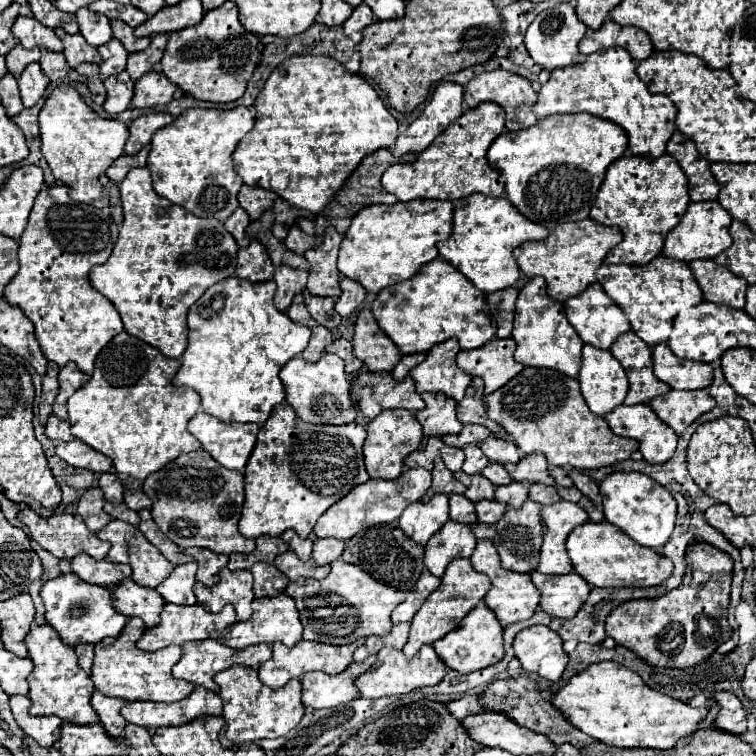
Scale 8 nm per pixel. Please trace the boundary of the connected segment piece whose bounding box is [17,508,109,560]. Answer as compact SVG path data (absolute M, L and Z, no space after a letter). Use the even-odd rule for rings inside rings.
M25 508L17 514L17 518L29 528L33 540L47 552L51 552L55 558L65 558L71 560L77 554L85 552L95 560L103 560L109 552L109 542L101 542L93 532L89 532L89 528L85 526L85 522L79 516L71 516L71 514L53 514L51 518L41 518L37 514L33 514L31 508Z

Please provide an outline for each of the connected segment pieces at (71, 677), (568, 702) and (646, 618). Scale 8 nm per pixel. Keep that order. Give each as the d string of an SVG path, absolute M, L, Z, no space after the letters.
M45 624L33 628L25 636L25 646L29 650L29 658L33 660L33 672L29 674L29 698L31 698L31 708L29 714L33 716L49 716L55 714L63 718L65 722L75 722L75 724L93 724L99 722L97 712L91 706L91 694L93 694L93 682L89 674L85 674L79 664L75 650L71 646L65 646L61 638L57 638L57 632Z
M617 662L591 664L587 670L573 676L569 684L551 698L551 704L575 728L615 748L669 750L679 738L693 734L707 714L707 708L691 708L685 702L651 690L633 670Z
M705 542L689 546L687 572L681 584L659 598L629 600L617 606L607 618L607 636L641 656L651 666L691 668L701 664L731 636L731 626L727 622L731 570L733 560L729 554Z

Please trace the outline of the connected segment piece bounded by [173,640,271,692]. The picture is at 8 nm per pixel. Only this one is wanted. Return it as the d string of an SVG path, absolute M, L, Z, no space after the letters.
M201 640L201 642L187 642L183 646L183 656L181 660L173 666L173 676L175 678L181 678L181 680L187 680L195 686L205 686L207 690L213 690L217 692L217 684L213 682L213 676L225 668L231 668L235 664L241 664L241 666L249 666L249 668L259 668L265 660L271 658L271 646L269 644L257 644L257 646L249 646L249 648L243 648L243 650L235 650L235 648L229 648L229 646L223 646L221 642L217 640Z

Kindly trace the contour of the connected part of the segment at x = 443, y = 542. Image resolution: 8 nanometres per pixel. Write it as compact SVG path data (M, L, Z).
M445 522L445 526L425 544L425 566L431 574L443 576L447 564L455 558L469 558L475 550L477 538L469 524Z

